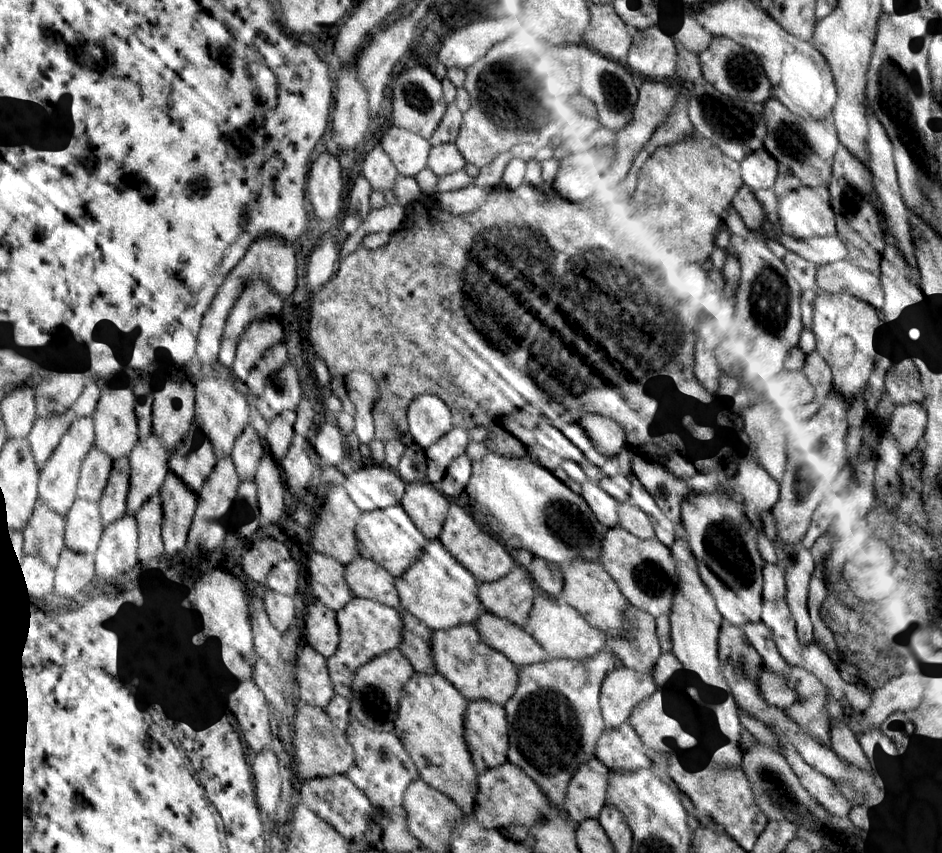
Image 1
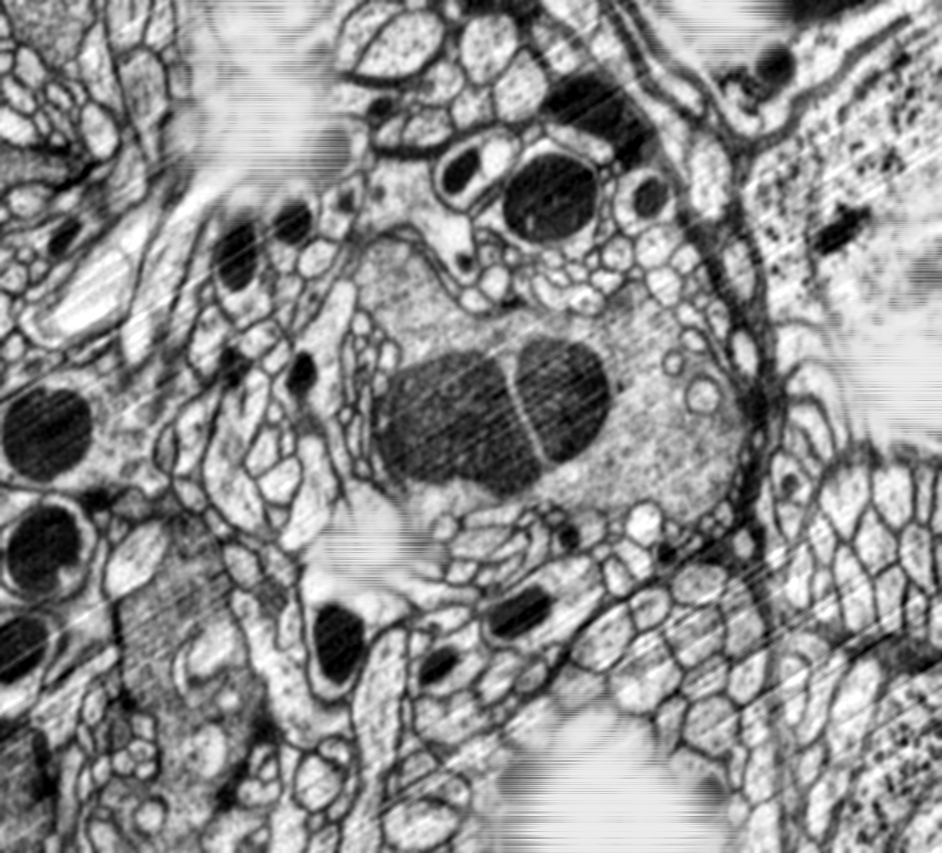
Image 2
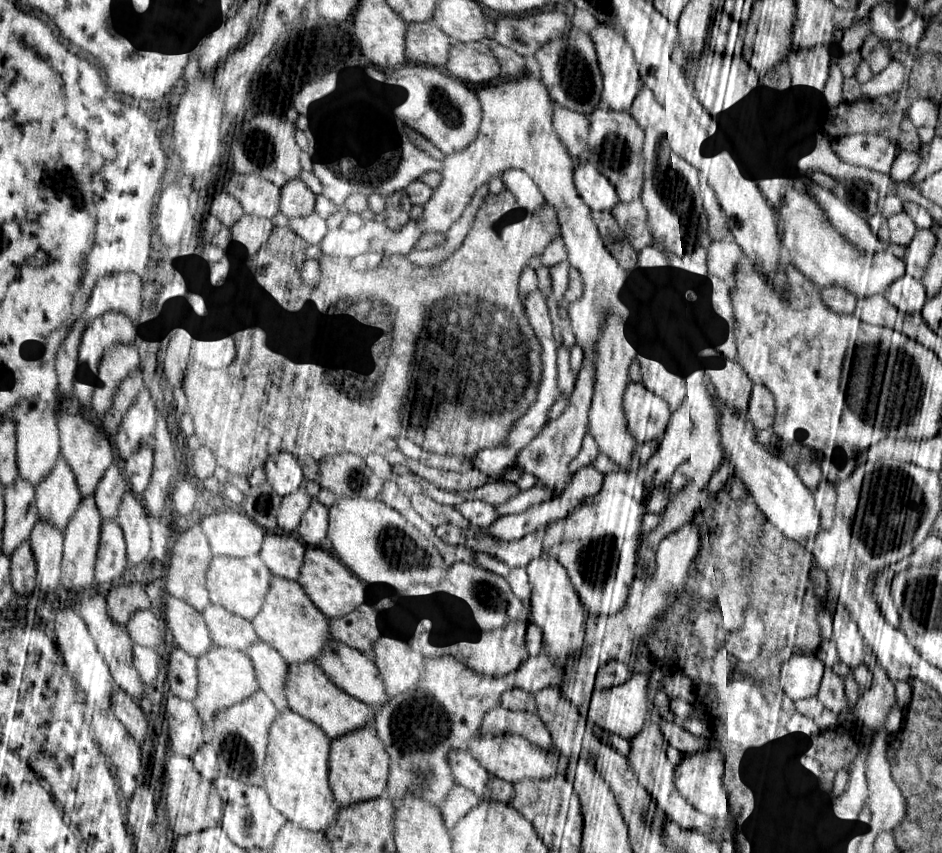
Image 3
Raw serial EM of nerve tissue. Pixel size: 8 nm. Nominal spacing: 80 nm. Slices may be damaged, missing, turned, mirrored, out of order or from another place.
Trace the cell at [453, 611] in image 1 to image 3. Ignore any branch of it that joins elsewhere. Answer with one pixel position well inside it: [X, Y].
[286, 622]

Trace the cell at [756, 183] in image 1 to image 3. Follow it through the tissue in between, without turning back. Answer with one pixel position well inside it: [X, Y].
[596, 193]

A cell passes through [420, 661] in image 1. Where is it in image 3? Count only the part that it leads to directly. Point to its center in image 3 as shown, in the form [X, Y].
[268, 667]

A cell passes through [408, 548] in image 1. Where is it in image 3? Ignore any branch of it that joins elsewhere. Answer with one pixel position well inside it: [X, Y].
[237, 585]

